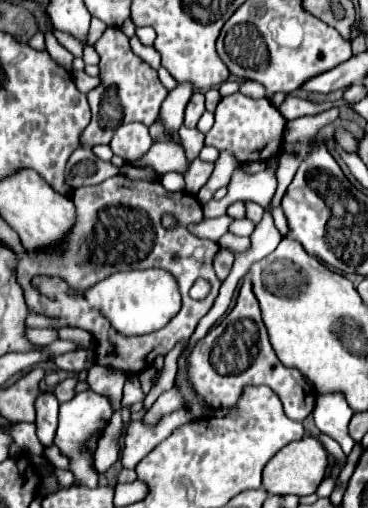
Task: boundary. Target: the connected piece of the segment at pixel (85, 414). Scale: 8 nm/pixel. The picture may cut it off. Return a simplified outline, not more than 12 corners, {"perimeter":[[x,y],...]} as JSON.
{"perimeter":[[93,391],[59,407],[53,443],[71,471],[97,487],[83,443],[111,419],[111,403]]}

